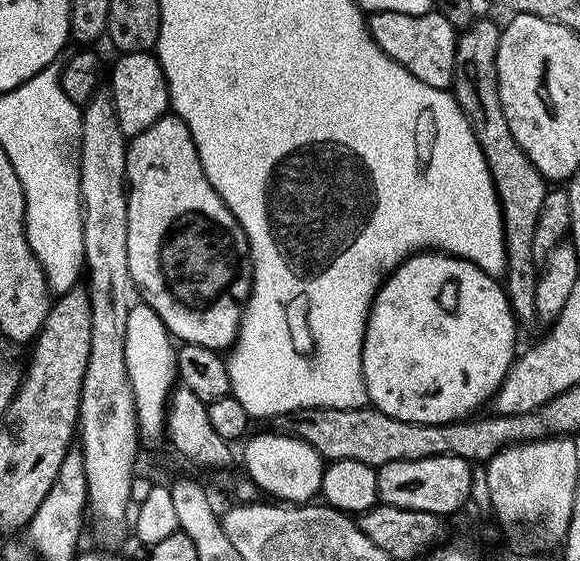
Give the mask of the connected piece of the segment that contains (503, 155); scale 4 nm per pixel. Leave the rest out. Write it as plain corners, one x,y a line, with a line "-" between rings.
480,17
471,22
465,30
459,31
456,39
456,67
450,93
460,105
460,111
468,118
494,180
500,211
504,217
504,243
508,253
508,269
502,275
502,285
508,291
512,313
524,323
536,318
534,296
538,263
532,255
531,246
534,244
539,213
542,212
543,201
546,200
550,186
540,175
538,168
534,168
526,152
518,148
518,140
514,140
510,124
506,124
506,116
502,112
496,79
500,31
499,25
495,26
490,19

